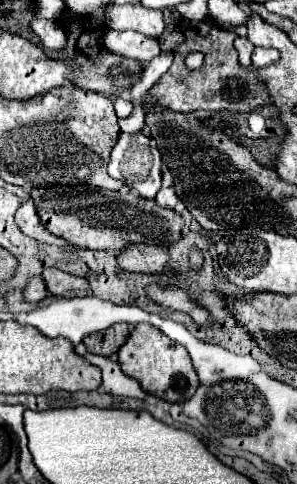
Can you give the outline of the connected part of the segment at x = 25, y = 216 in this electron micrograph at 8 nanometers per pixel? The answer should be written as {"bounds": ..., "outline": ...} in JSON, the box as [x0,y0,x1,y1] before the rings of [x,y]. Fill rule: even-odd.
{"bounds":[16,200,70,246],"outline":[[[32,200],[20,206],[20,210],[16,212],[16,224],[18,224],[18,228],[20,228],[26,236],[32,236],[32,238],[38,240],[38,242],[56,244],[56,246],[70,246],[64,238],[50,234],[50,232],[42,226],[42,222],[40,222],[40,218],[38,218],[38,214],[36,214],[36,206],[34,206]]]}

